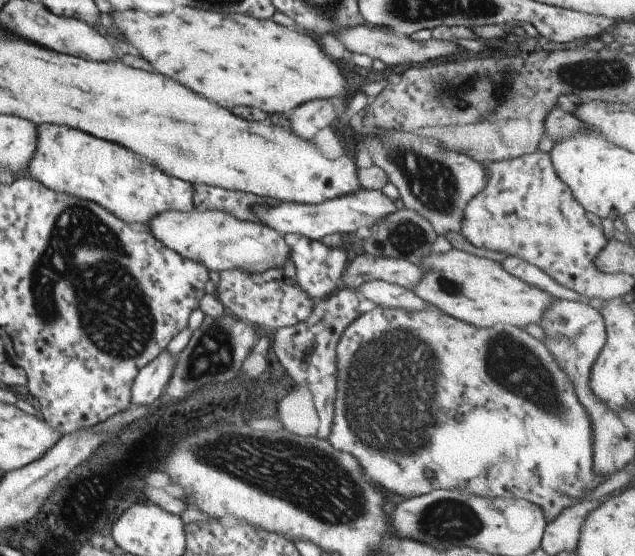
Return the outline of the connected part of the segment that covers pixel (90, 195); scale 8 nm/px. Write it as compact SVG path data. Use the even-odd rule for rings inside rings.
M40 125L37 135L36 147L31 160L27 163L26 170L30 176L42 182L42 185L47 188L94 201L123 222L142 227L142 229L147 229L149 221L153 220L157 213L170 210L186 212L192 209L192 189L186 181L166 175L158 167L132 157L130 153L126 153L124 149L116 145L96 141L92 137L86 137L84 133L78 133L74 129L62 129L58 125Z

